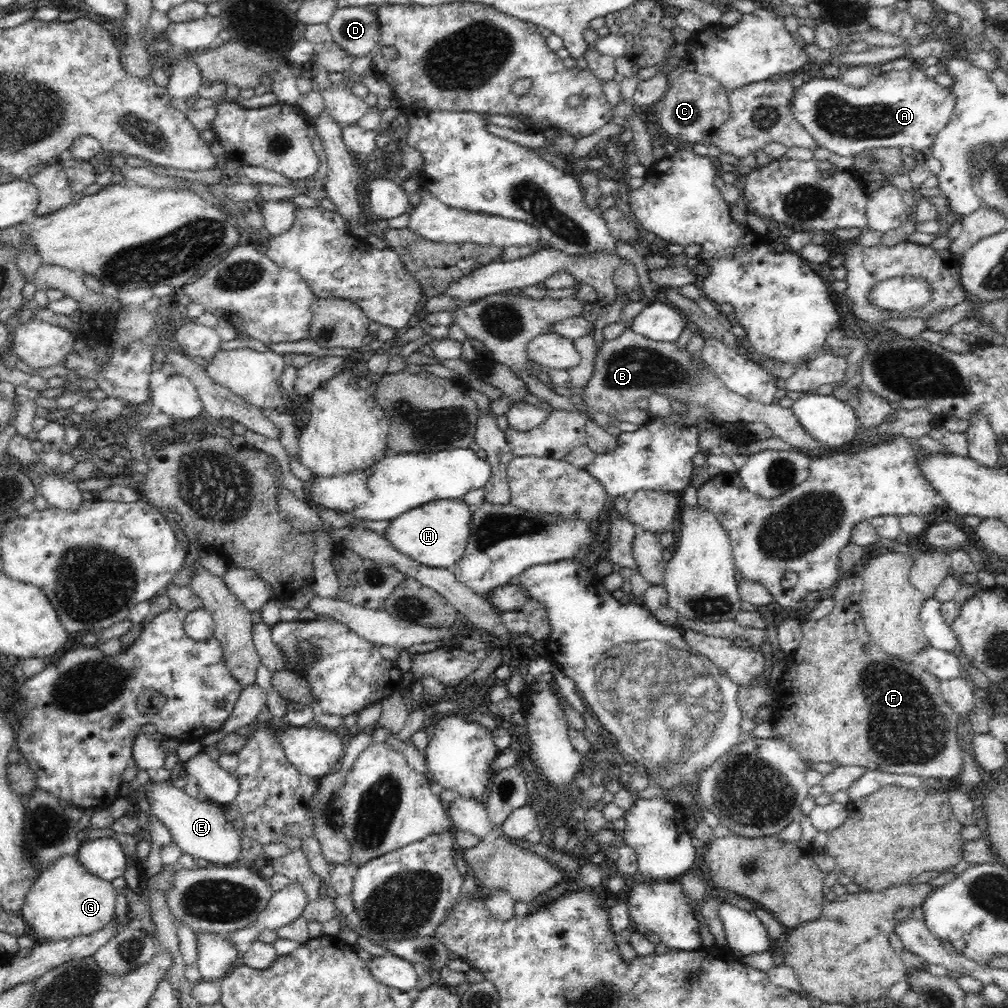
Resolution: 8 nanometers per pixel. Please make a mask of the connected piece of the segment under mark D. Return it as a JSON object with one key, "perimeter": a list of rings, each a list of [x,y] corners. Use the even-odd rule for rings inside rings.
{"perimeter":[[[337,8],[327,22],[331,38],[352,56],[370,56],[380,40],[380,24],[374,12],[365,8]]]}

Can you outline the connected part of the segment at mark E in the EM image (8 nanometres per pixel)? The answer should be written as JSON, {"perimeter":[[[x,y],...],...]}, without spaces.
{"perimeter":[[[146,782],[144,794],[150,803],[150,811],[170,830],[173,842],[182,853],[194,857],[195,860],[206,860],[212,865],[231,867],[237,864],[242,851],[242,840],[234,826],[226,820],[223,806],[190,797],[182,790],[176,790],[169,782]]]}

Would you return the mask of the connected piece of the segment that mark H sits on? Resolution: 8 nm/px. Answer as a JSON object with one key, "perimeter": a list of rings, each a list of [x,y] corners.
{"perimeter":[[[463,497],[454,500],[432,500],[418,508],[404,512],[398,518],[391,519],[384,535],[398,552],[408,555],[408,558],[432,568],[451,569],[464,554],[471,531],[472,508],[463,501]]]}

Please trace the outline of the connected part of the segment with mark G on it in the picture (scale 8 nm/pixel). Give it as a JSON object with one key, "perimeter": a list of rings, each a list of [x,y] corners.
{"perimeter":[[[69,854],[57,858],[37,877],[20,914],[36,941],[60,940],[74,936],[88,936],[104,928],[114,918],[118,883],[94,876],[80,864],[80,857]]]}

